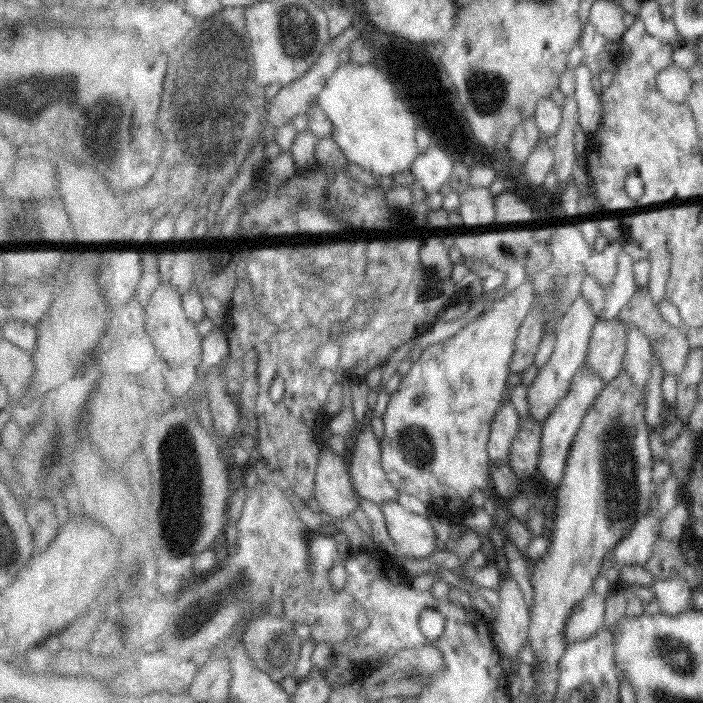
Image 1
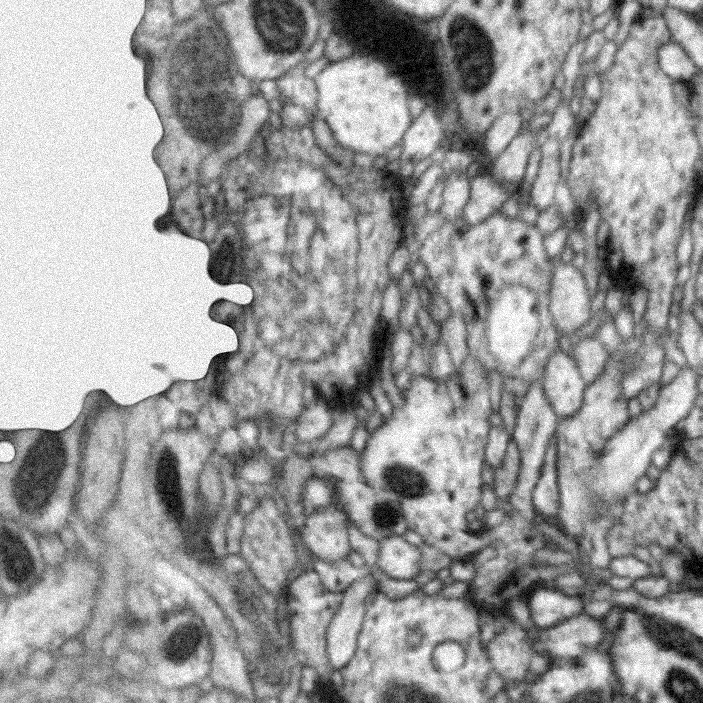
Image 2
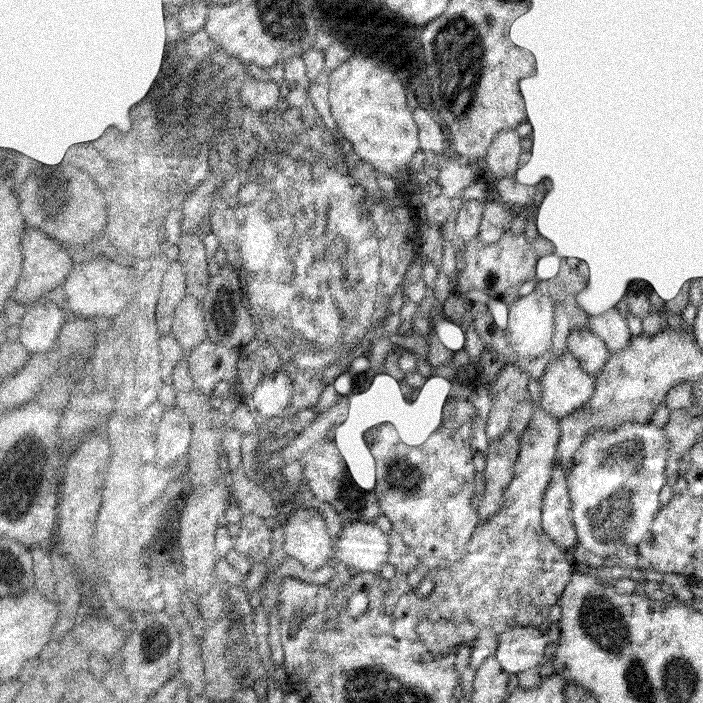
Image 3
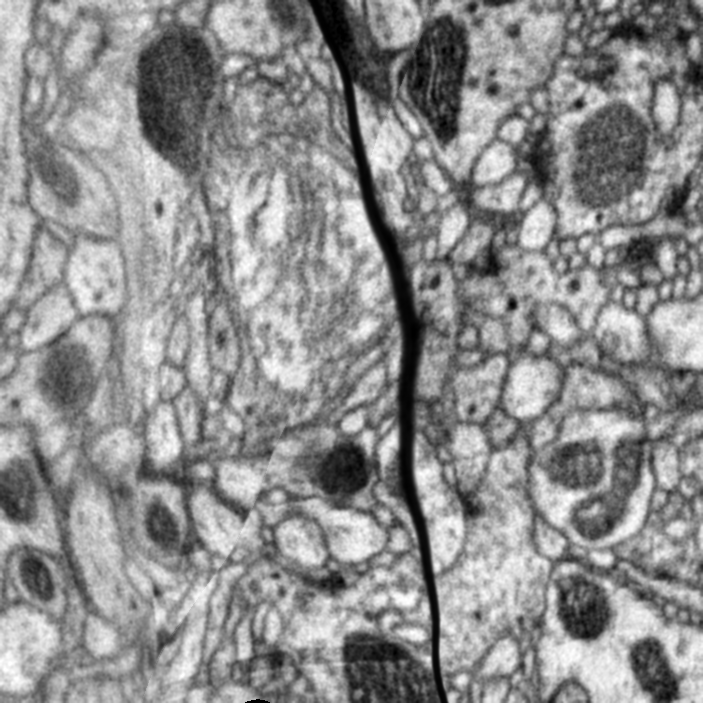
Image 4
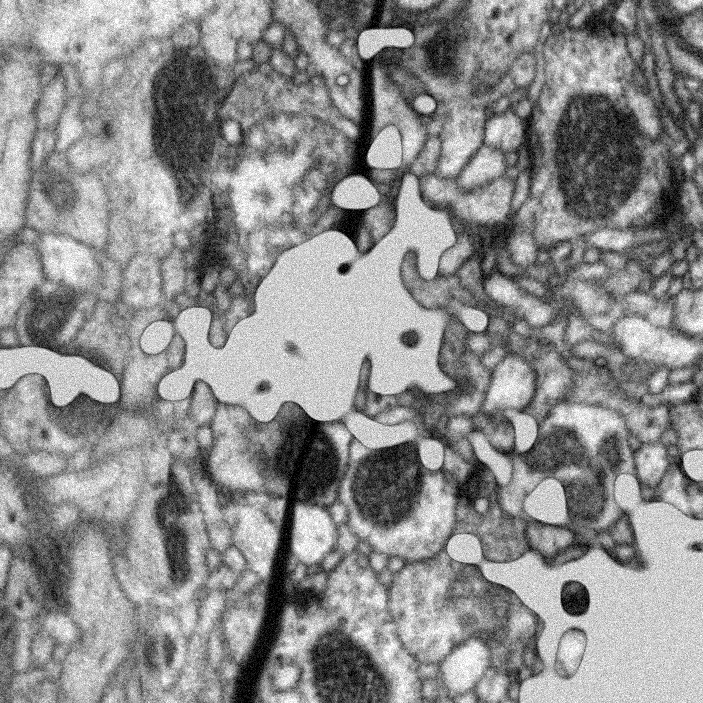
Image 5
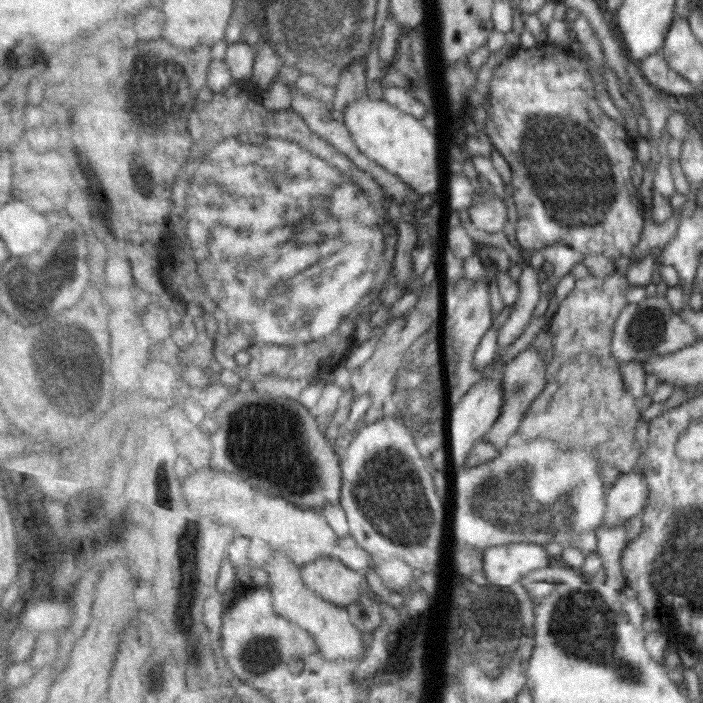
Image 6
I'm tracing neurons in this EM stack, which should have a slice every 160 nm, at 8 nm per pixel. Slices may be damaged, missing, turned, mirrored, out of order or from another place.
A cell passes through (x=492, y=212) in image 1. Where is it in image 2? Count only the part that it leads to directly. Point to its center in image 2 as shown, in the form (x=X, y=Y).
(x=457, y=191)

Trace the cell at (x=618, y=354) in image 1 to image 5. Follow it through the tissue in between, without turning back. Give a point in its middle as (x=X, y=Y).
(x=512, y=387)

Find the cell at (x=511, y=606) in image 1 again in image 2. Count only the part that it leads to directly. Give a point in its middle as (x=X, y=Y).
(x=511, y=650)

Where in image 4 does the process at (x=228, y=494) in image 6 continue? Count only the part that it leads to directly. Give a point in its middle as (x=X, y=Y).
(x=355, y=536)

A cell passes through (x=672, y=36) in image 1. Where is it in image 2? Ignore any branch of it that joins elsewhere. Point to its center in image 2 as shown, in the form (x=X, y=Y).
(x=702, y=49)

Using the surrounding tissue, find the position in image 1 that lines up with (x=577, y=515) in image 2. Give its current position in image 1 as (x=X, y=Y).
(x=588, y=508)

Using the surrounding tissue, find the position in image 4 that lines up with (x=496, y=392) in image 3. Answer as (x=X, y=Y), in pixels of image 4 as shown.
(x=479, y=384)

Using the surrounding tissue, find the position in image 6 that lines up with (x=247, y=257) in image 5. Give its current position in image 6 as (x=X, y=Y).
(x=211, y=276)

